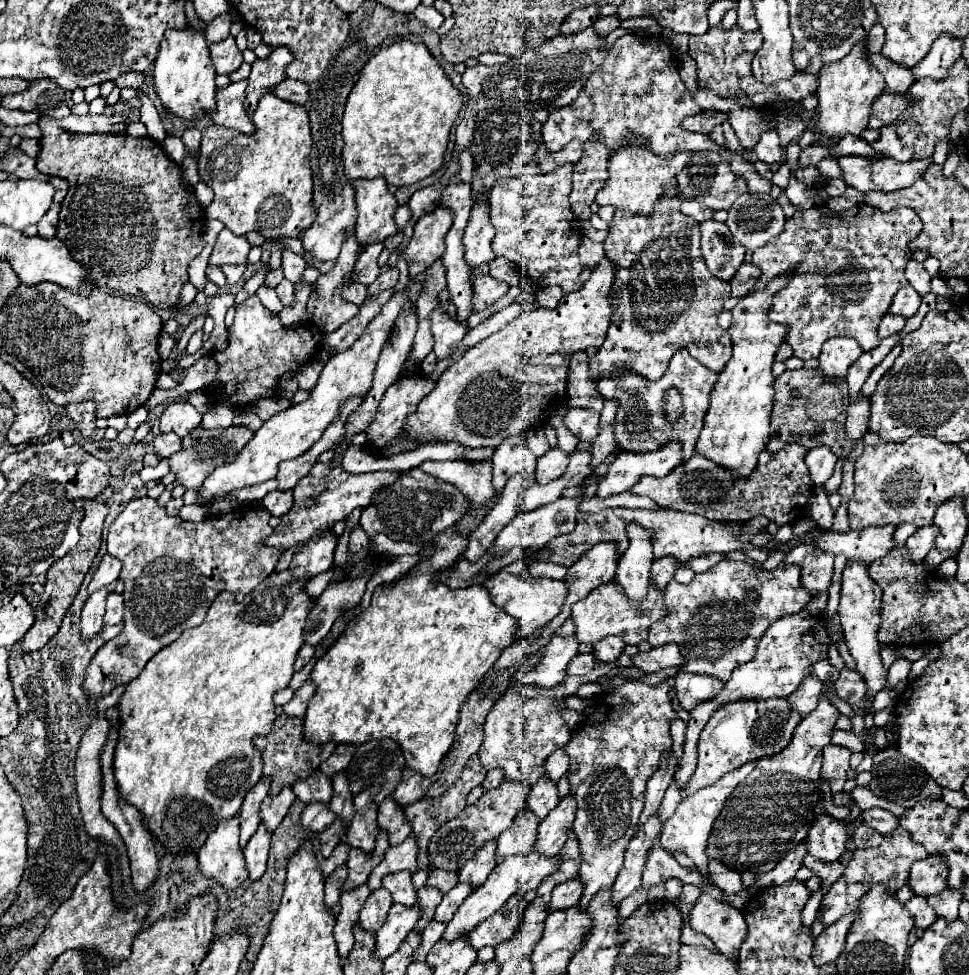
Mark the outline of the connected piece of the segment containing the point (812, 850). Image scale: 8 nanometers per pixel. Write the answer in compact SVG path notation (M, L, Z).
M819 814L805 840L807 854L813 854L821 862L837 860L845 852L849 842L849 828L853 826L853 820L839 820L831 814Z

